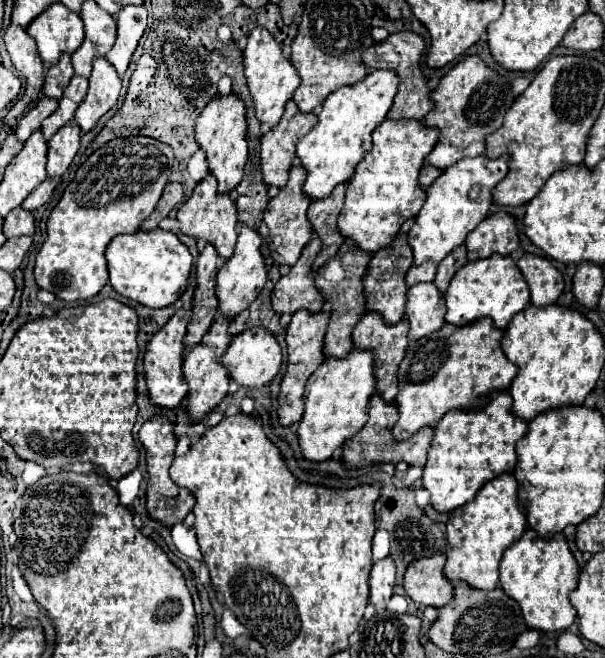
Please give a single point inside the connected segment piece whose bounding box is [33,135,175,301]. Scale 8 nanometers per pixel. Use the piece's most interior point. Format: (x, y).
(118, 186)

